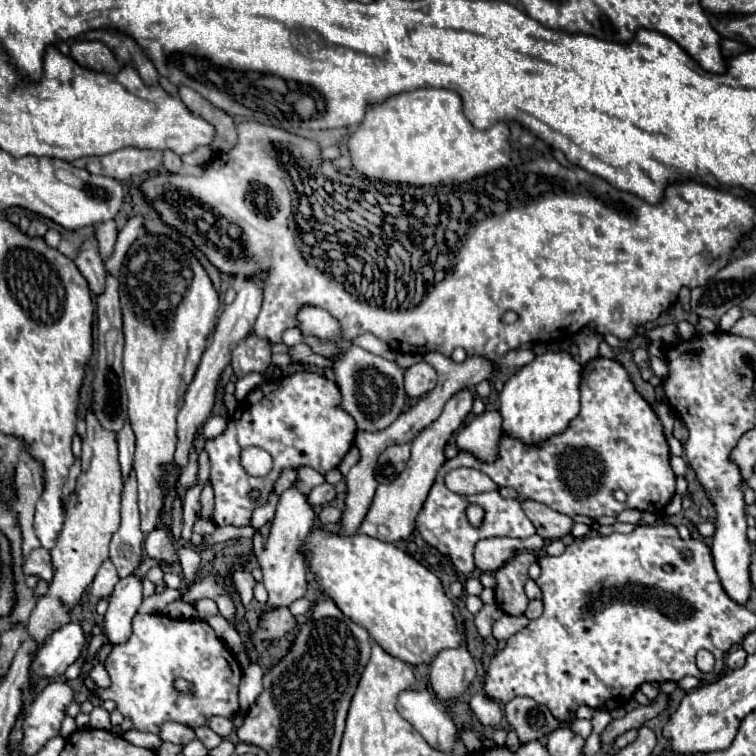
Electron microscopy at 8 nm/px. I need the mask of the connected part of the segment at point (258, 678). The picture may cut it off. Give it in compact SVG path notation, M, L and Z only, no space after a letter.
M248 665L242 673L242 683L240 683L240 711L246 713L262 693L262 677L264 671L260 665Z

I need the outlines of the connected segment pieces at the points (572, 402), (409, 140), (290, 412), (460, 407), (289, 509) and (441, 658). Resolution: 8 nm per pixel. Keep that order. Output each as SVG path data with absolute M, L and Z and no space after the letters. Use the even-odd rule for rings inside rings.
M548 349L546 353L536 355L532 363L524 365L506 381L500 393L500 415L504 419L504 433L522 439L526 445L540 443L546 441L550 435L562 433L580 411L580 381L582 365L574 361L568 351Z
M416 89L410 93L396 95L382 105L370 105L364 121L358 125L358 131L354 131L348 139L348 147L354 169L364 173L364 177L408 185L464 183L466 179L474 179L478 175L484 175L486 171L506 167L510 163L512 149L508 123L500 121L484 131L474 129L474 125L464 115L462 97L450 89Z
M300 371L278 381L266 381L240 401L228 427L222 435L208 439L204 451L210 457L212 489L216 489L214 523L244 527L250 525L252 509L266 503L280 471L286 467L310 465L320 473L334 469L352 447L356 423L342 407L342 397L336 383L320 377L318 373ZM246 447L262 447L272 459L274 467L266 477L252 477L240 465L240 453ZM250 491L258 491L258 499L250 499Z
M458 391L458 395L450 397L450 401L444 405L442 415L430 425L426 427L414 441L412 441L412 455L410 461L406 463L406 469L402 471L402 475L398 475L398 479L394 479L388 485L378 485L374 501L360 525L360 533L370 535L374 539L380 541L388 541L388 543L396 543L400 539L406 539L412 531L414 531L414 523L416 523L416 515L422 509L422 503L426 501L426 495L430 491L430 487L436 481L436 473L442 467L442 463L446 461L444 457L444 447L450 441L452 433L464 423L466 415L472 409L472 393L466 391Z
M296 485L286 489L276 505L276 515L270 525L270 535L264 545L264 549L256 551L260 569L264 573L264 587L268 591L268 609L278 609L278 607L290 607L296 599L304 597L306 593L306 563L300 553L300 543L302 539L310 533L310 529L316 523L316 513L312 505L308 503L308 495L302 493Z
M466 643L456 649L440 651L430 665L430 683L438 699L444 701L444 707L462 697L474 677L476 665Z

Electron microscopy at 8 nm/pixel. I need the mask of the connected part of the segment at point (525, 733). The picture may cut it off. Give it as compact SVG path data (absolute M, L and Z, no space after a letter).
M514 697L504 705L506 719L518 733L520 741L532 741L542 739L544 735L550 735L554 729L560 727L560 723L552 717L546 705L538 705L530 697Z

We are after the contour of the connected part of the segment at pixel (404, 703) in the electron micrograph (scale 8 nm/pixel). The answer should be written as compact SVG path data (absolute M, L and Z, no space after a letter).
M406 689L398 695L398 713L438 751L452 751L458 735L452 719L428 689Z

